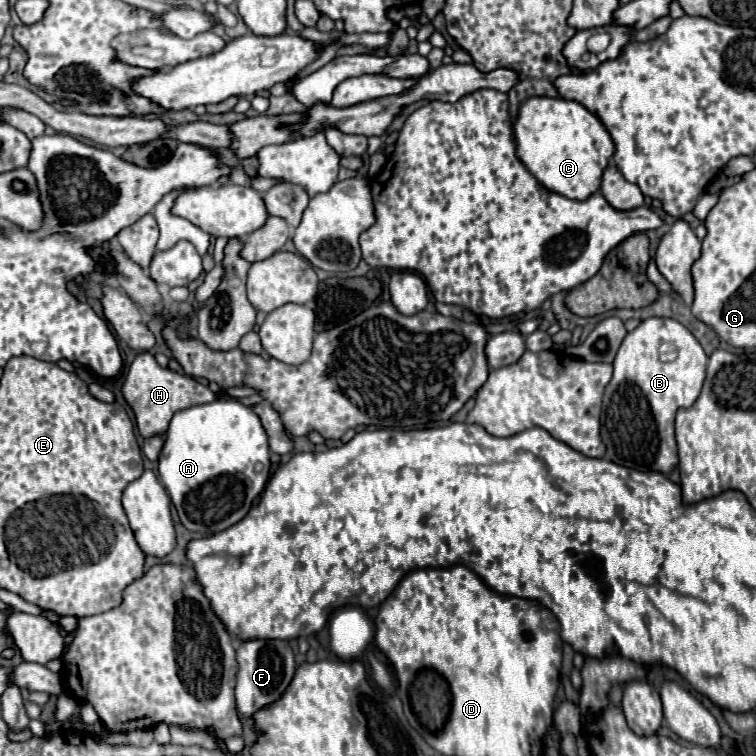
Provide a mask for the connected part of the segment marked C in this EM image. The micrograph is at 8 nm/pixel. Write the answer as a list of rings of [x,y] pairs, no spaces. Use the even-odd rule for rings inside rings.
[[[527,98],[513,120],[515,154],[525,168],[551,192],[571,200],[587,200],[599,190],[603,170],[607,168],[615,144],[601,124],[585,106],[565,98]]]

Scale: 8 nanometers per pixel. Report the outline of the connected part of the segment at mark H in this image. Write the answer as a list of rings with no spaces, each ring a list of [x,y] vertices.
[[[149,352],[135,356],[135,360],[129,366],[129,372],[125,376],[121,392],[123,392],[123,398],[127,400],[127,404],[135,412],[137,428],[139,428],[139,434],[143,438],[149,438],[155,434],[165,434],[169,420],[173,418],[173,414],[177,410],[185,410],[185,408],[191,408],[195,404],[207,404],[207,402],[217,400],[215,392],[211,392],[207,386],[199,384],[191,376],[177,374],[169,368],[161,368]]]

